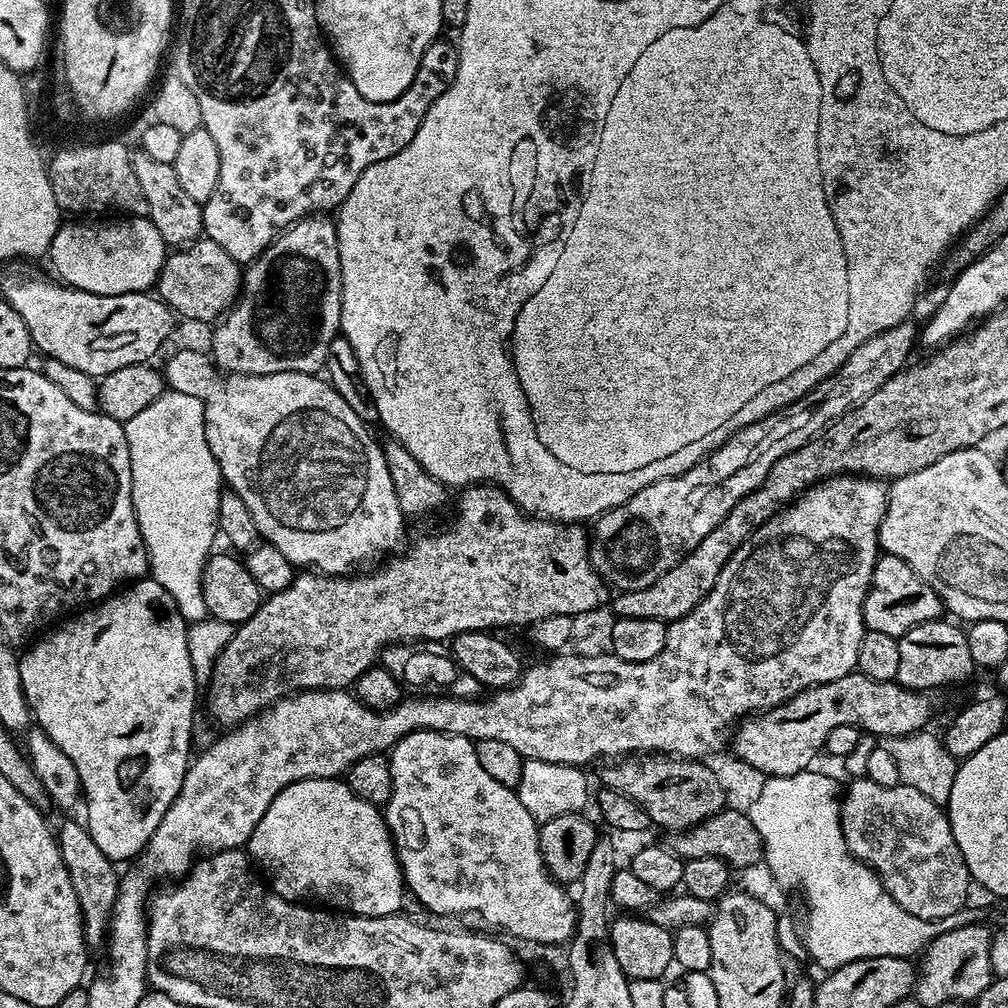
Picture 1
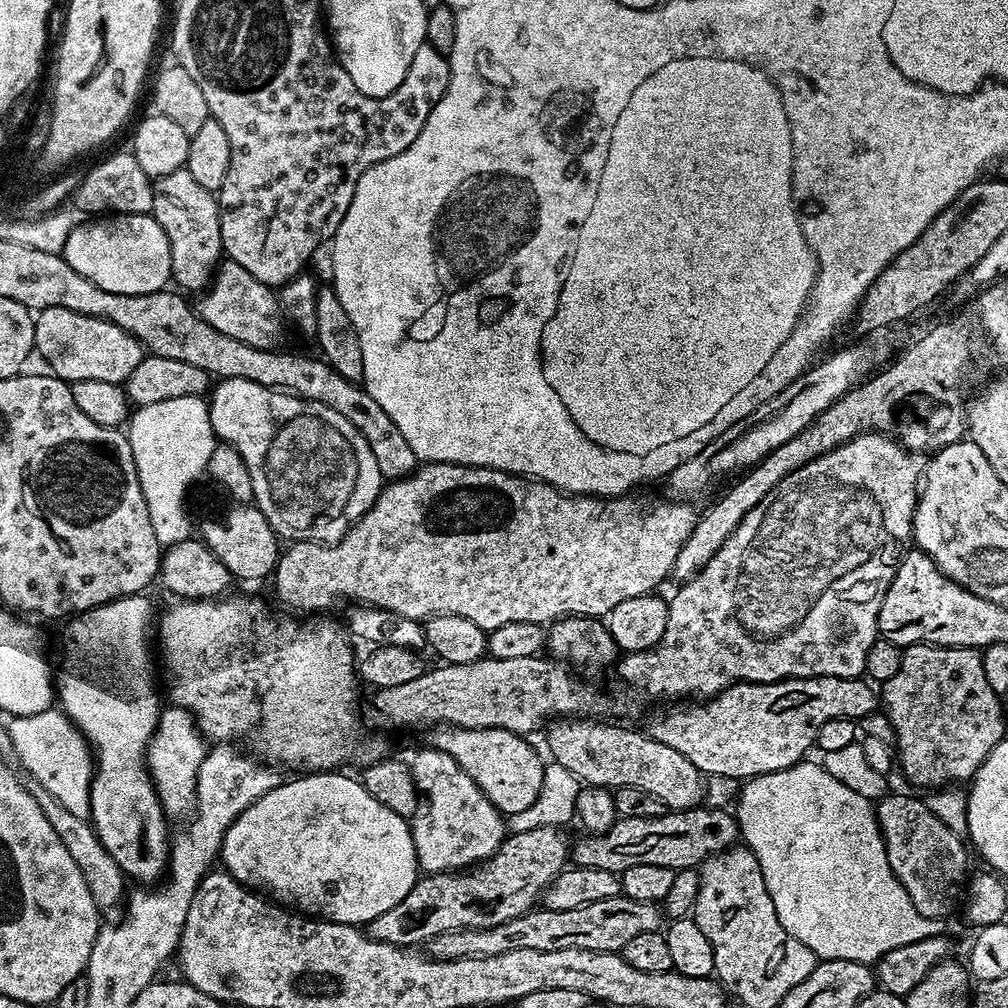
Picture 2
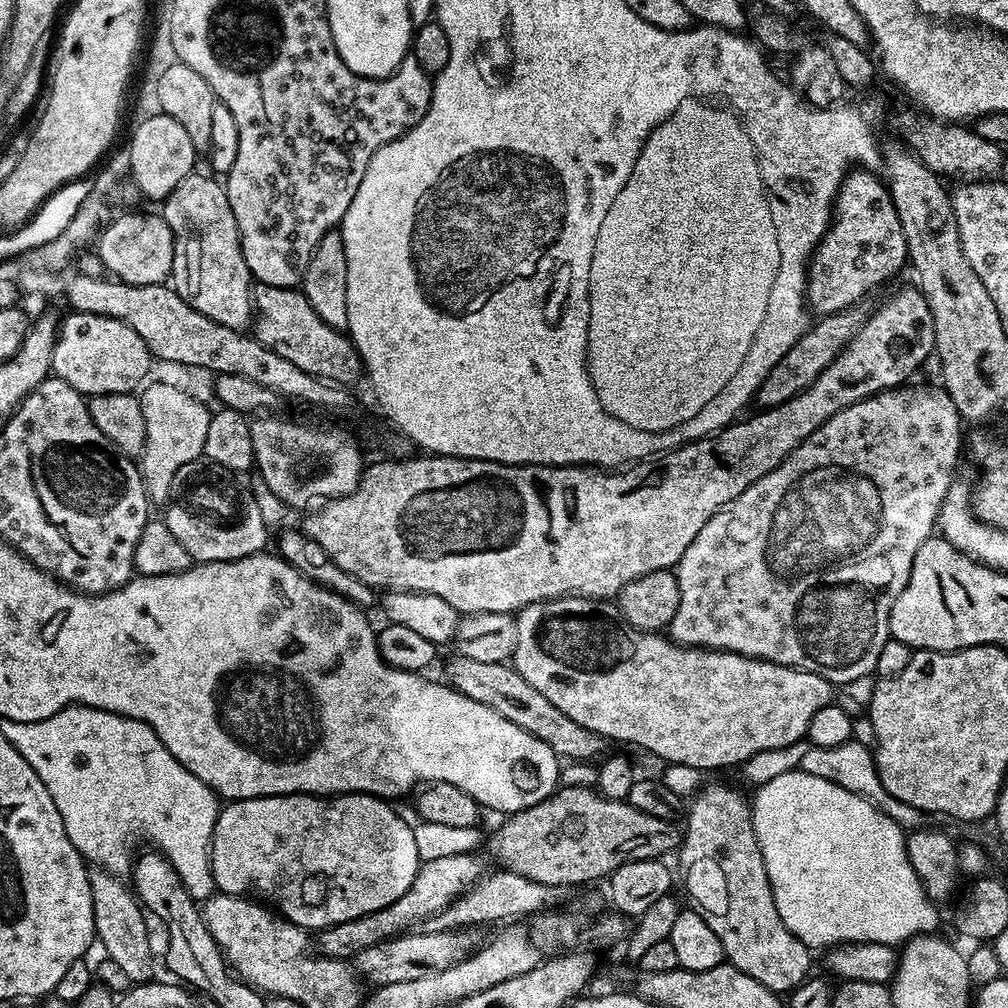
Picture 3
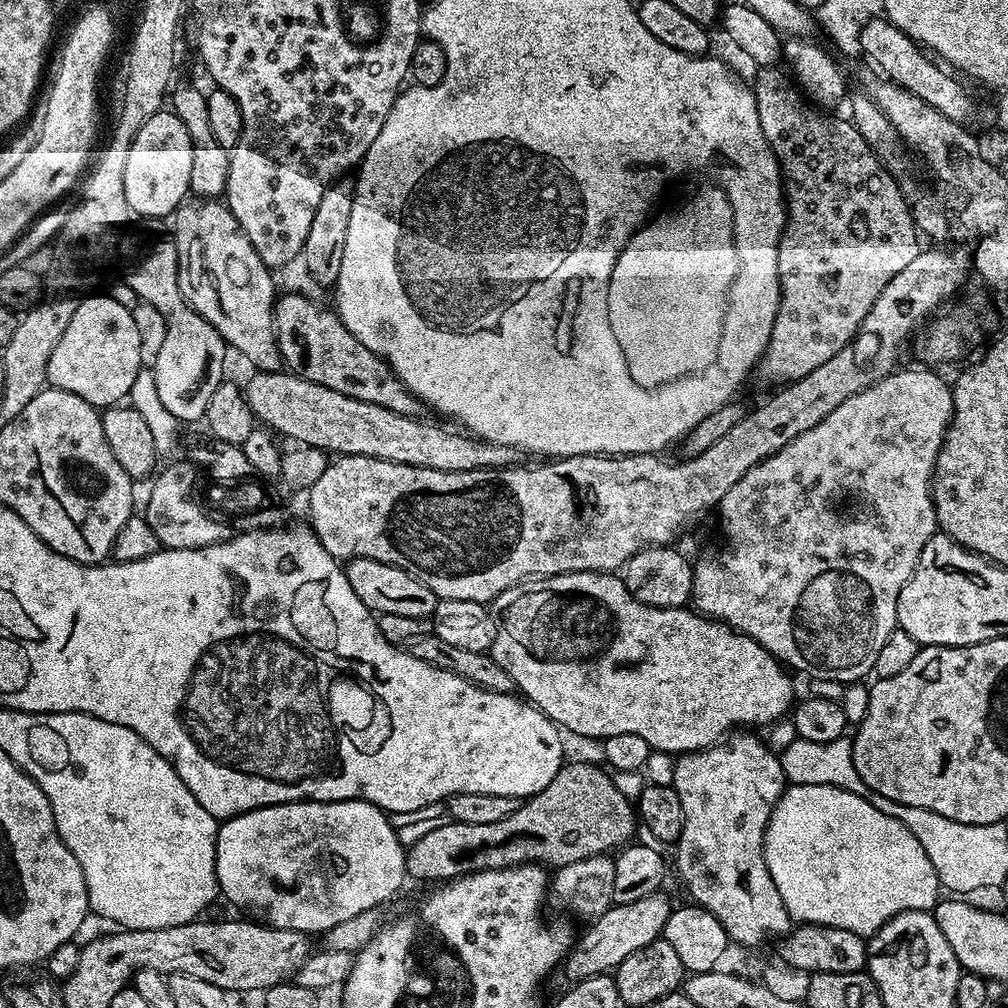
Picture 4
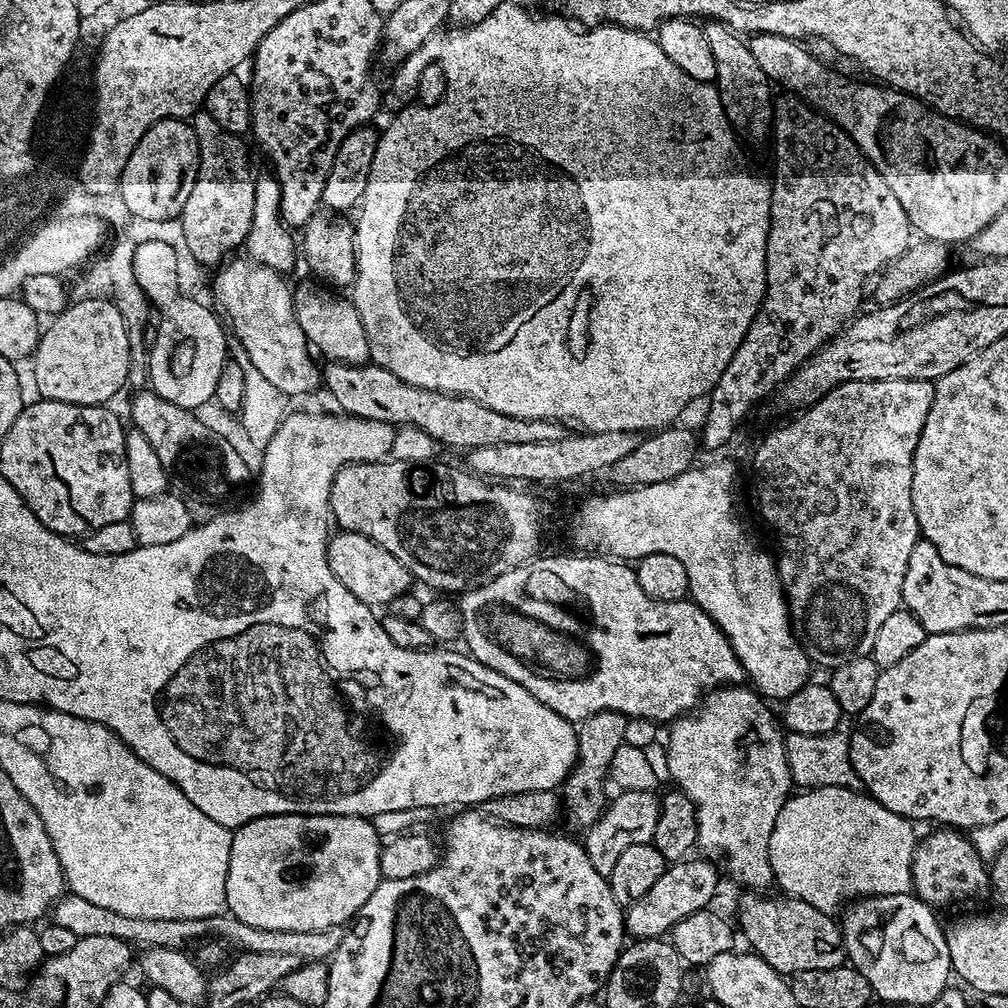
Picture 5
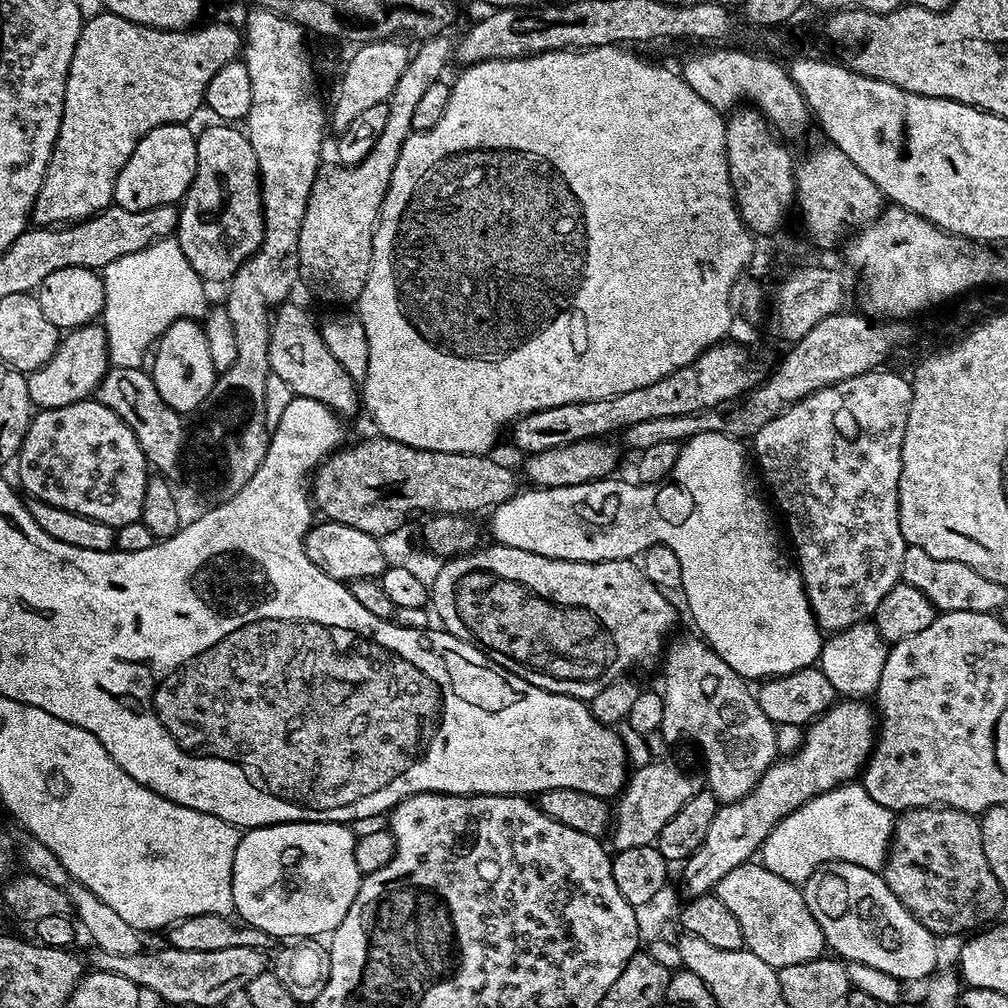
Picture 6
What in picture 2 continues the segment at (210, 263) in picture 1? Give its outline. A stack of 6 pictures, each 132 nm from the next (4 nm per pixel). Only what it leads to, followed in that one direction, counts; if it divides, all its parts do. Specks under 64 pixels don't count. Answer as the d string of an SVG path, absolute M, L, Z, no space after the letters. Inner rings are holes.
M225 259L199 296L200 301L194 304L197 314L210 322L214 330L229 338L238 338L238 342L246 342L246 346L255 348L276 348L284 336L286 317L277 293L270 286L258 282L258 278L254 278L250 270L238 266L238 262Z

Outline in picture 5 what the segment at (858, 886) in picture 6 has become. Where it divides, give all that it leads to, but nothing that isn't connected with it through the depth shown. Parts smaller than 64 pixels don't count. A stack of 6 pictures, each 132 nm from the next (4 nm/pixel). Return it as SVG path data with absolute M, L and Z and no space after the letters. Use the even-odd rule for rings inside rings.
M886 894L885 896L865 896L849 903L843 909L842 931L844 950L851 967L860 971L862 978L871 986L877 997L889 1000L893 1006L902 1003L918 1003L929 1006L944 988L949 987L948 976L953 975L948 949L946 928L936 921L937 913L932 905L924 903L915 894Z

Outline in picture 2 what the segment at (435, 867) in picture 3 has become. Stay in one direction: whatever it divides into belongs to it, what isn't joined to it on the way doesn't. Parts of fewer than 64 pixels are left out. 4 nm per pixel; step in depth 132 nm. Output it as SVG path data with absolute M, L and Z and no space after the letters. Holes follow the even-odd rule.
M542 826L538 830L522 830L505 835L499 850L489 860L483 861L482 866L471 870L458 872L433 872L424 874L417 879L415 886L398 902L398 906L386 910L386 914L378 914L366 925L366 935L371 940L397 944L400 948L411 949L423 945L425 940L438 934L446 934L454 930L467 928L489 928L502 922L510 922L510 918L518 918L523 912L531 912L537 907L543 897L546 886L554 882L558 873L563 872L570 864L570 839L563 827L551 828Z

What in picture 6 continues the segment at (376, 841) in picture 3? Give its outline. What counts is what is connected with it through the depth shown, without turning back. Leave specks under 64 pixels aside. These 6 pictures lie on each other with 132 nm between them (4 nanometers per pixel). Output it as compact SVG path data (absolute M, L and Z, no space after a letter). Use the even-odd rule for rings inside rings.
M310 822L309 824L271 824L265 828L250 828L241 835L232 867L232 897L234 912L243 923L265 931L273 938L327 937L346 918L346 910L354 902L360 889L362 873L354 862L358 839L347 823Z

